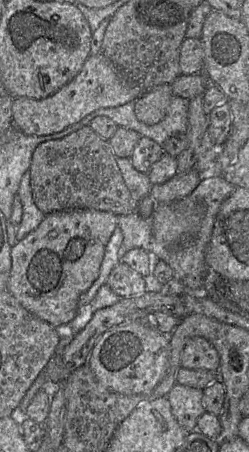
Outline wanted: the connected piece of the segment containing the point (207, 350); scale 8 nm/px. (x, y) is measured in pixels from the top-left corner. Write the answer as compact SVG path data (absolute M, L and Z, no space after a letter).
M193 337L183 349L181 367L218 372L220 357L214 346L205 338Z

